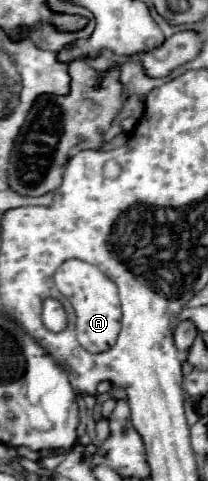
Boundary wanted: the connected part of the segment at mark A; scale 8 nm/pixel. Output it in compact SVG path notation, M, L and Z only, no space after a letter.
M66 260L54 276L54 282L58 286L58 290L70 300L70 304L76 310L76 334L78 334L78 342L82 348L86 348L88 352L106 352L116 344L116 336L120 334L120 304L116 304L118 300L118 290L116 284L112 284L112 280L108 280L100 268L96 268L94 264L88 264L84 260Z

